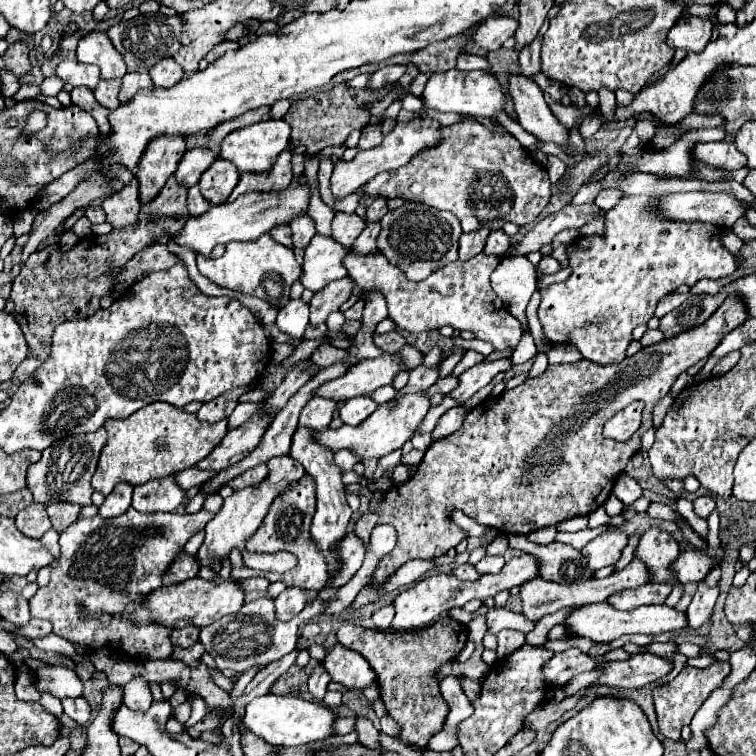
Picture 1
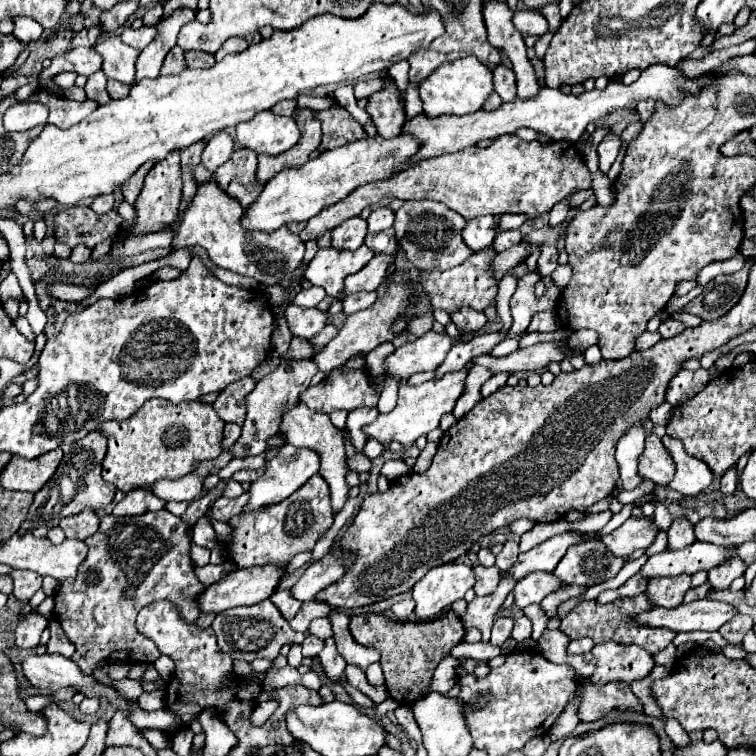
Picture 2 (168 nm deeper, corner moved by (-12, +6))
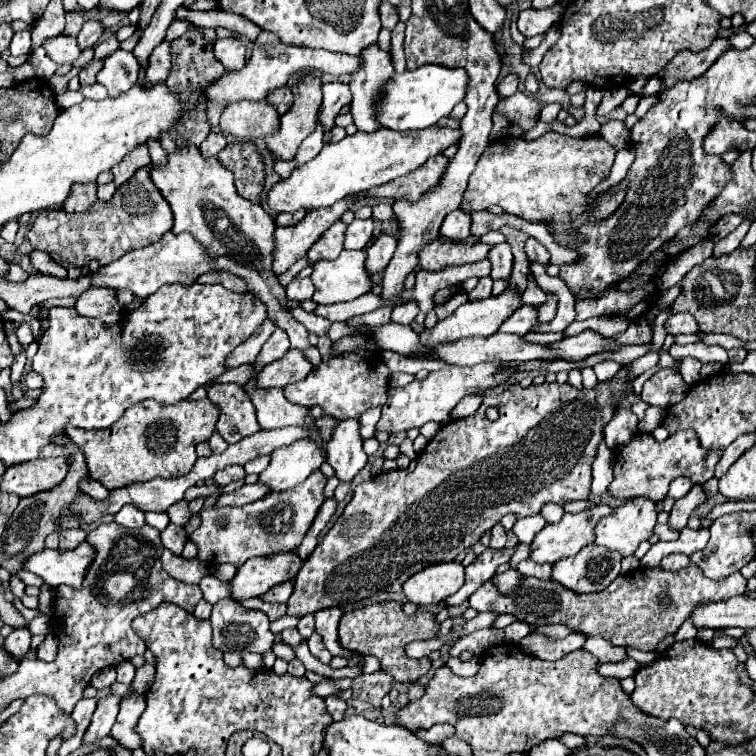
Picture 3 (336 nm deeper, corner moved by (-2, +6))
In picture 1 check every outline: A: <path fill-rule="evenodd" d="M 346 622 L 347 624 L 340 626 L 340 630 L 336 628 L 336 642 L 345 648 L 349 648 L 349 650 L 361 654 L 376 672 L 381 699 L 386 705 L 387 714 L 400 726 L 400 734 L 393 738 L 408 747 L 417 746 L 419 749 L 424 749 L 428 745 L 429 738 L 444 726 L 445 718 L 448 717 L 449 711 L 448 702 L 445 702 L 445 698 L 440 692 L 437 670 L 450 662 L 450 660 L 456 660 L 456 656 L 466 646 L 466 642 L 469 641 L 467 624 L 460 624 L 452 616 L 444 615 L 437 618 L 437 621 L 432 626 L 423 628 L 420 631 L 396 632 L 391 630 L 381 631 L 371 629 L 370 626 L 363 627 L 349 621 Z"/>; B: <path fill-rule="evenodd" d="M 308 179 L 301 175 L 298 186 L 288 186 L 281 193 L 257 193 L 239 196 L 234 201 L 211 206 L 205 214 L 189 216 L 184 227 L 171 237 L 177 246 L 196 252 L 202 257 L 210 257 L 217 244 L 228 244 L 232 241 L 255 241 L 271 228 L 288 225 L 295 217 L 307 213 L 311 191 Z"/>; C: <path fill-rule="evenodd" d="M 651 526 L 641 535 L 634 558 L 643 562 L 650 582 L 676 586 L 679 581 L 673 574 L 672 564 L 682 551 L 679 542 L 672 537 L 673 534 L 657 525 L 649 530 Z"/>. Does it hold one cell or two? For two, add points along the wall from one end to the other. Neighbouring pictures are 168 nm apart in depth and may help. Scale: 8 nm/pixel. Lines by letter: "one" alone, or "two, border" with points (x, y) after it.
A: one
B: one
C: one

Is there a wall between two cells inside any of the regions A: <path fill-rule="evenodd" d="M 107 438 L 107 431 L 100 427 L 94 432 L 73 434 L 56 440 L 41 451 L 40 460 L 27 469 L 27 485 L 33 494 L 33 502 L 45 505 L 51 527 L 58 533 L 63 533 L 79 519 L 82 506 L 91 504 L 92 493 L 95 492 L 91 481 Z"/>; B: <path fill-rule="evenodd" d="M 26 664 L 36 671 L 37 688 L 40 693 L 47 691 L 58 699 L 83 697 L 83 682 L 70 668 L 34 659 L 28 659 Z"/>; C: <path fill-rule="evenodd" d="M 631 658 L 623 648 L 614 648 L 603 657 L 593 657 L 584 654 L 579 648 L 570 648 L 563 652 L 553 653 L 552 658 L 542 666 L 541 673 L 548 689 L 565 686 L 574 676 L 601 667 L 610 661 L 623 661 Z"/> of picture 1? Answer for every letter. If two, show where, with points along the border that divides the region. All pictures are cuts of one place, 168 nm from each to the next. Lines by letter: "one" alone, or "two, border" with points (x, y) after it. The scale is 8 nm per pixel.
A: two, border (45, 505), (49, 501), (69, 501), (76, 503), (80, 507)
B: one
C: one

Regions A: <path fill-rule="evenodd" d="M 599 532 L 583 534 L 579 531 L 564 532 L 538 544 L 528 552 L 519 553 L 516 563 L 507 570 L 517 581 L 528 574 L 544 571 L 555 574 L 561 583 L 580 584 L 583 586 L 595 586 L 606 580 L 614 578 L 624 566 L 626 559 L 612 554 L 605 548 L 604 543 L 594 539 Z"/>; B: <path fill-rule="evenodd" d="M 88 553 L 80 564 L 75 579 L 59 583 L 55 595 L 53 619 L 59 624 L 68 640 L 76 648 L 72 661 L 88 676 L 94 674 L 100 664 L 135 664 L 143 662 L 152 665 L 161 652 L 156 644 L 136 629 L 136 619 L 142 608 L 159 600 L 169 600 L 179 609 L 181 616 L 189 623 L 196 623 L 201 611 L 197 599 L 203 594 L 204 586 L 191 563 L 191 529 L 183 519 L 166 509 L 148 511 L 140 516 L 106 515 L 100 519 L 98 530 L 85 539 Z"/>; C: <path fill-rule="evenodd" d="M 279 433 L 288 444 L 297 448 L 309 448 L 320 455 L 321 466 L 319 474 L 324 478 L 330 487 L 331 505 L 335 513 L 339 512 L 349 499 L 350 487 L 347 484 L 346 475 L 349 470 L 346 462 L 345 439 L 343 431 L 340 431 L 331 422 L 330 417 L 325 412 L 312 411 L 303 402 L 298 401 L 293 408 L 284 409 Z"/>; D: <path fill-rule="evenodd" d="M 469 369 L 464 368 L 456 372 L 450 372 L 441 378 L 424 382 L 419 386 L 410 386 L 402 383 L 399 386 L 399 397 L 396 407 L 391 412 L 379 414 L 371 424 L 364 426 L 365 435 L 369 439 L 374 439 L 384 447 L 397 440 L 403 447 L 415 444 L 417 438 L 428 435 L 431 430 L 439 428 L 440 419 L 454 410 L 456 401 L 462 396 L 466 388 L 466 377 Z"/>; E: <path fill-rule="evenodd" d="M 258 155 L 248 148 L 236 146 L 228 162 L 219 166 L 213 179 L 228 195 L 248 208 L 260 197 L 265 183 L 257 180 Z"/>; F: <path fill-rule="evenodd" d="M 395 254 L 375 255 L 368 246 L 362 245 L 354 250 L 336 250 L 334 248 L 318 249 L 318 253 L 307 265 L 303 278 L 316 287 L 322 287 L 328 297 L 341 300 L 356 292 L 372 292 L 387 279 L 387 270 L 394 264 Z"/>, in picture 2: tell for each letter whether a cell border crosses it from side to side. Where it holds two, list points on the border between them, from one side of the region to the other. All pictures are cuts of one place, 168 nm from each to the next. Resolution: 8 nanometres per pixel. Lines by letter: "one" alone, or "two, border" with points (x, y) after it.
A: two, border (593, 539), (589, 538), (572, 545), (557, 562), (553, 572)
B: one
C: one
D: one
E: one
F: two, border (374, 254), (369, 262), (359, 271), (349, 275), (344, 280), (344, 296)

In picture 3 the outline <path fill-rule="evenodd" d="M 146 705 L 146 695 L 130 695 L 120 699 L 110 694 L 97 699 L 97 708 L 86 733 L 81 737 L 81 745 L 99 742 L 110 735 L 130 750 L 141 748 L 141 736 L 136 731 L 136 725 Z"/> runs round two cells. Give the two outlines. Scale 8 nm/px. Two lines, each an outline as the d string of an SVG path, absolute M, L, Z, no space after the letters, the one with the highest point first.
M111 694L97 699L97 708L86 733L81 737L81 745L99 742L109 736L119 712L120 701L119 696Z
M130 695L120 701L119 712L109 735L130 750L141 748L141 736L136 731L136 725L146 705L146 695Z

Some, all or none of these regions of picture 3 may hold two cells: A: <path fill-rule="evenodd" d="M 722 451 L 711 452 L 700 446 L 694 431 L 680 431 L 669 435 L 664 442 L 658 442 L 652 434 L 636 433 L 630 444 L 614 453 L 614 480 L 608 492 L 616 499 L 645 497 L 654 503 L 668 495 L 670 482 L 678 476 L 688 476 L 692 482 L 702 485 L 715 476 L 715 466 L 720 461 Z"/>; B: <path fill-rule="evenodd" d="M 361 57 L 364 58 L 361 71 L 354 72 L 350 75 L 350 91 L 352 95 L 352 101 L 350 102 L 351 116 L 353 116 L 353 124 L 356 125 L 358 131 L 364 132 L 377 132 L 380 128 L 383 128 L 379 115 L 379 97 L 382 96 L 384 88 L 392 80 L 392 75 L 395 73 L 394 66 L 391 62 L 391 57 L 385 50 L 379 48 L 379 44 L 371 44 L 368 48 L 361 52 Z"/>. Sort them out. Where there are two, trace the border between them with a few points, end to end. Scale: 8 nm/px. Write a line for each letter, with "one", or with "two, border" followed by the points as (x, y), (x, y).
A: one
B: one

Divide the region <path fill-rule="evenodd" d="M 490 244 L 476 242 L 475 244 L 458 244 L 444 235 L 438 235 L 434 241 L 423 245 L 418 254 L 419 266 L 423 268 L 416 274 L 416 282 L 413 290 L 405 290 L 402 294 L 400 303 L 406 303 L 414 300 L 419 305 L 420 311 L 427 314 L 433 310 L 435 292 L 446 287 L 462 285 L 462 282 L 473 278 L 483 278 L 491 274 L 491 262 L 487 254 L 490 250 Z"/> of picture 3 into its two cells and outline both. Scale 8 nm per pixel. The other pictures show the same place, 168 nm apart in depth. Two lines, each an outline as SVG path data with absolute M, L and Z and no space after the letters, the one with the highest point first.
M438 235L434 241L423 245L418 254L419 266L424 270L440 271L448 267L478 262L487 257L490 244L458 244L444 235Z
M488 257L471 264L448 267L445 270L429 271L420 270L416 274L416 282L413 290L405 290L400 303L414 300L419 305L420 311L427 314L433 310L435 292L446 287L462 285L462 282L473 278L483 278L490 276L491 262Z

